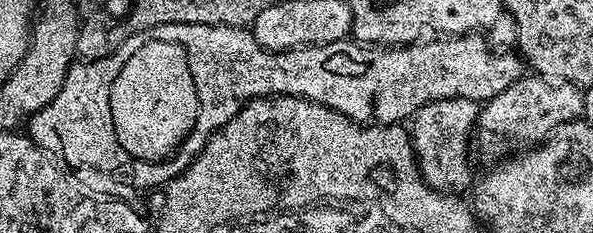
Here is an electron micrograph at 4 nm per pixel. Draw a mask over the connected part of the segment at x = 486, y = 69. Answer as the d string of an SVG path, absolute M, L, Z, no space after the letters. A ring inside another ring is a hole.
M166 24L154 31L143 30L132 34L121 46L101 54L98 58L73 61L66 72L66 80L62 80L62 88L58 88L58 96L54 96L50 104L37 111L26 123L26 133L32 143L46 157L51 158L63 173L73 178L93 196L103 196L108 200L132 200L139 190L152 190L156 185L159 187L167 184L174 177L174 166L160 166L156 162L142 162L138 165L130 152L122 148L118 122L110 112L110 88L114 88L114 80L118 72L122 72L122 64L126 64L133 52L142 48L142 44L146 44L146 40L151 38L188 42L186 52L192 54L190 64L196 76L196 91L202 100L199 117L208 134L223 128L246 103L253 102L256 98L289 94L329 106L331 110L336 110L352 122L390 126L411 119L426 103L434 100L465 98L478 104L489 102L491 98L498 96L498 92L506 92L510 84L514 84L526 74L526 66L519 53L497 52L490 45L489 39L480 32L463 36L436 36L431 40L421 40L406 46L374 46L345 40L321 46L300 46L297 50L269 52L260 47L258 40L254 40L251 29L242 26ZM212 94L220 94L220 102L215 102Z

